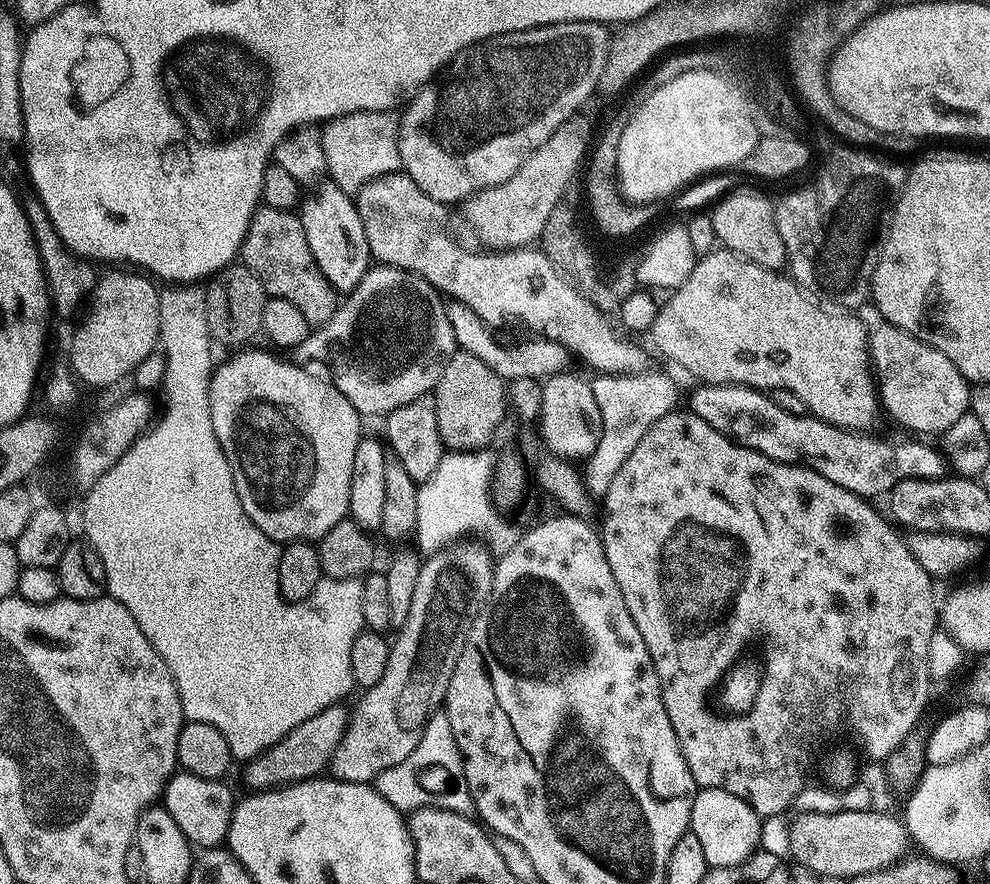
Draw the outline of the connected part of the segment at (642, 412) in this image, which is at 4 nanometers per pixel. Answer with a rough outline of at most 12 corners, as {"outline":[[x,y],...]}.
{"outline":[[655,370],[591,385],[602,438],[582,475],[602,498],[642,434],[677,407]]}

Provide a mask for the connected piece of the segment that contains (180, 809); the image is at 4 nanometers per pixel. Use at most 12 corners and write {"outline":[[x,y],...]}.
{"outline":[[177,770],[162,806],[197,849],[228,839],[223,779]]}

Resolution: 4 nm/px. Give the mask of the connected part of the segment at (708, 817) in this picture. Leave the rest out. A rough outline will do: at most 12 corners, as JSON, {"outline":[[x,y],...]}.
{"outline":[[697,791],[690,830],[709,868],[745,864],[761,816],[738,794]]}

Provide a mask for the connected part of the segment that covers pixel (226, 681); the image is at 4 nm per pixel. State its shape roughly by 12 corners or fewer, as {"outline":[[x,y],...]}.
{"outline":[[196,284],[164,413],[83,539],[233,761],[341,703],[363,579],[302,602],[210,422]]}

